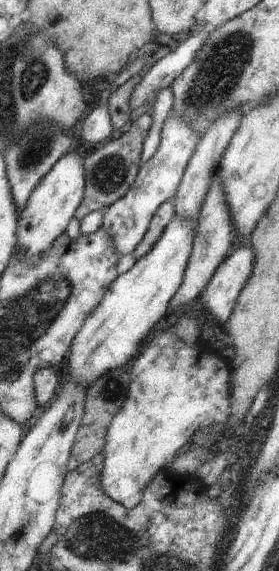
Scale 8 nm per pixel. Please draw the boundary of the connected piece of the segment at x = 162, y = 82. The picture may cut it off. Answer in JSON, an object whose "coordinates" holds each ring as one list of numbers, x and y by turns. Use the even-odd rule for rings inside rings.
{"coordinates":[[211,28,207,30,197,35,191,34,174,52,151,64,149,70,132,91,129,108,132,111,131,115,133,118,139,114,142,107,147,105,148,101,144,97,168,87,173,82,173,79,190,65,203,43,206,43,207,35]]}

